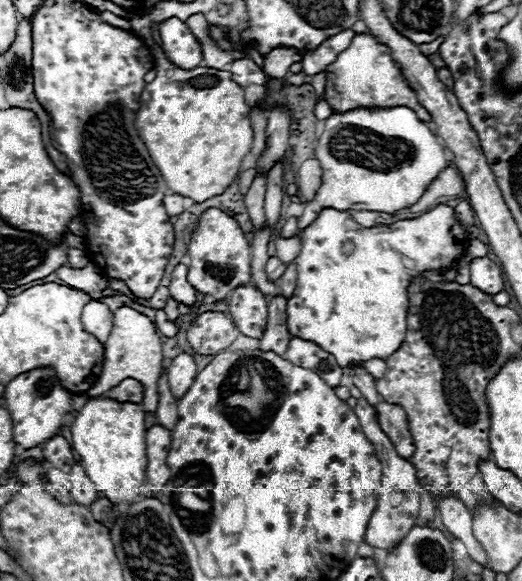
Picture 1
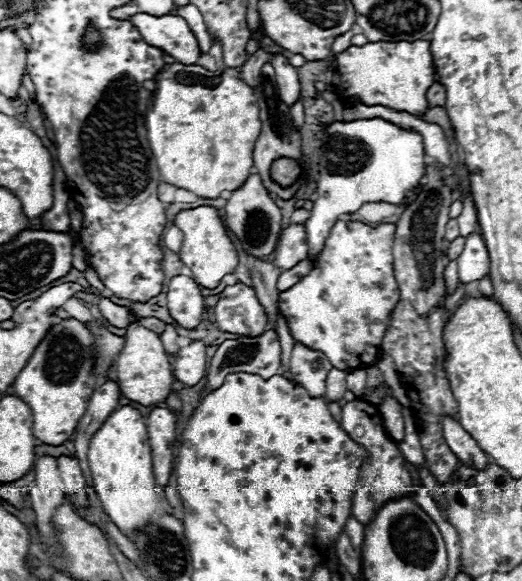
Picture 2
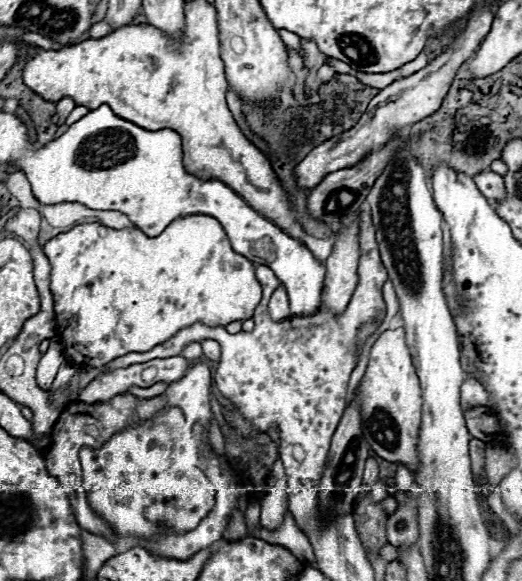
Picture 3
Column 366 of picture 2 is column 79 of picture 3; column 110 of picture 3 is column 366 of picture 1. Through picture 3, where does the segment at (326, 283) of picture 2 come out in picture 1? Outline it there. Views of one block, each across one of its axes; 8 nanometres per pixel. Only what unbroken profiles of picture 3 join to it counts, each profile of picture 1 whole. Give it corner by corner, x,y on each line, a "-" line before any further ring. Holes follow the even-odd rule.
440,204
434,210
412,218
400,220
390,226
360,228
348,212
326,208
320,216
304,230
300,230
300,254
294,258
298,270
298,284
294,296
286,302
288,330
292,336
308,338
316,342
328,354
340,362
340,366
356,366
360,362
380,358
386,360
394,354
406,336
408,324
408,286
424,270
448,270
456,264
460,256
466,254
466,240
456,240
452,234
452,224
456,224
454,208
-
344,242
354,244
352,254
342,252

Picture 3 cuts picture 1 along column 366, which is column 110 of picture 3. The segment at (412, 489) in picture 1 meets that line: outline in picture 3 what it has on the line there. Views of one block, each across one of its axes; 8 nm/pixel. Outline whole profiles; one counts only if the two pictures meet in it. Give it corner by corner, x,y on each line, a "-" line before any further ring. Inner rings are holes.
126,394
126,396
116,396
114,400
110,402
94,402
94,404
86,404
86,402
70,402
64,412
60,414
58,422
54,424
52,428
52,442
50,442
50,448
46,450
46,468
48,472
58,478
60,486
68,492
68,498
70,498
70,504
72,504
72,510
78,518
78,524
88,530
90,534
96,534
96,536
102,536
106,538
108,542
116,544
120,538
114,534
114,530
110,528
110,524
100,516
96,514
90,504
88,504
88,498
82,490
82,468
80,468
80,460
78,460
78,452
88,446
88,448
98,448
98,446
104,446
114,434
126,430
126,426
134,424
134,420
138,418
136,414
136,400
132,394

